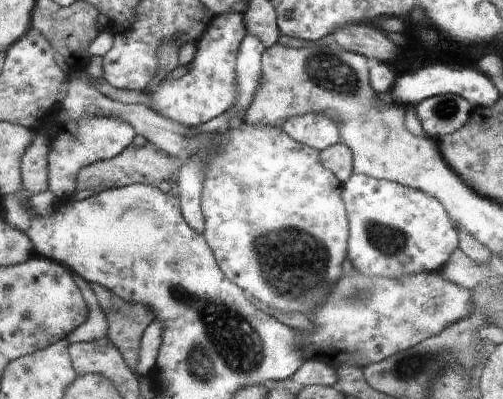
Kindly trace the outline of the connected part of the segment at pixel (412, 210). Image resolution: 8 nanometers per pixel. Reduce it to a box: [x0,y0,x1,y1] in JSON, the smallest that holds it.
[342,173,458,279]

